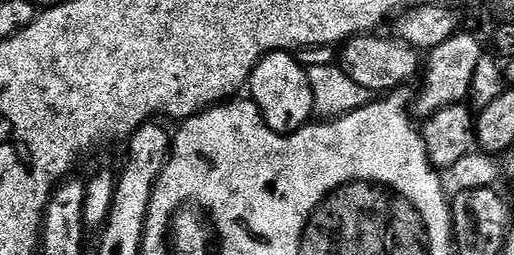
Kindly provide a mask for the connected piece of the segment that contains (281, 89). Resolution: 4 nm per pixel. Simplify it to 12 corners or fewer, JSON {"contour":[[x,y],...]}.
{"contour":[[268,51],[249,98],[279,135],[312,122],[307,67]]}

